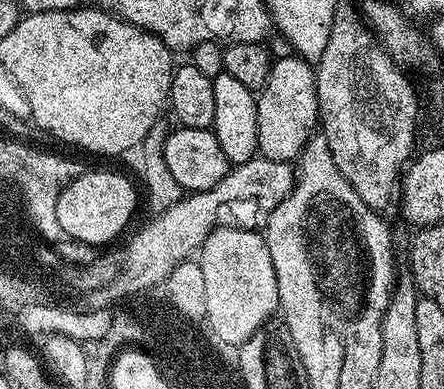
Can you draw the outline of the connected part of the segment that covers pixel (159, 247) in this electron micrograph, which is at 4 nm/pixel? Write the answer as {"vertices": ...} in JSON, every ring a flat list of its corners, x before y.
{"vertices":[[256,155,253,159,242,164,230,167,229,173,222,178,211,190,206,192,195,192,184,195,178,204,160,211,153,221,146,228,141,228,134,235,132,234,129,243,133,246,133,252,129,250,129,264,127,266,127,284,138,294,144,293,145,288,153,288,164,285,170,274,176,270,184,260,190,259,203,245,213,229,226,225,232,221,238,228,251,228,254,230,264,229,265,223,269,220,269,215,293,193,295,187,295,168,290,161,272,160,263,155]]}

